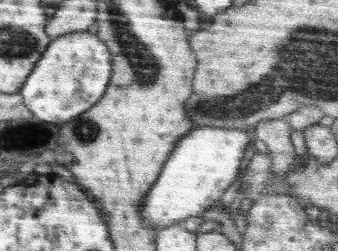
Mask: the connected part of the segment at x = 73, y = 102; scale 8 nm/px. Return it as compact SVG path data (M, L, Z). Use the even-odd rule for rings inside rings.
M73 32L73 34L57 37L57 40L46 48L43 60L39 60L39 68L35 68L35 72L31 71L29 80L26 80L18 93L23 97L24 105L31 111L33 120L69 122L69 120L85 114L86 110L89 110L105 94L111 72L111 52L97 38L97 34Z

